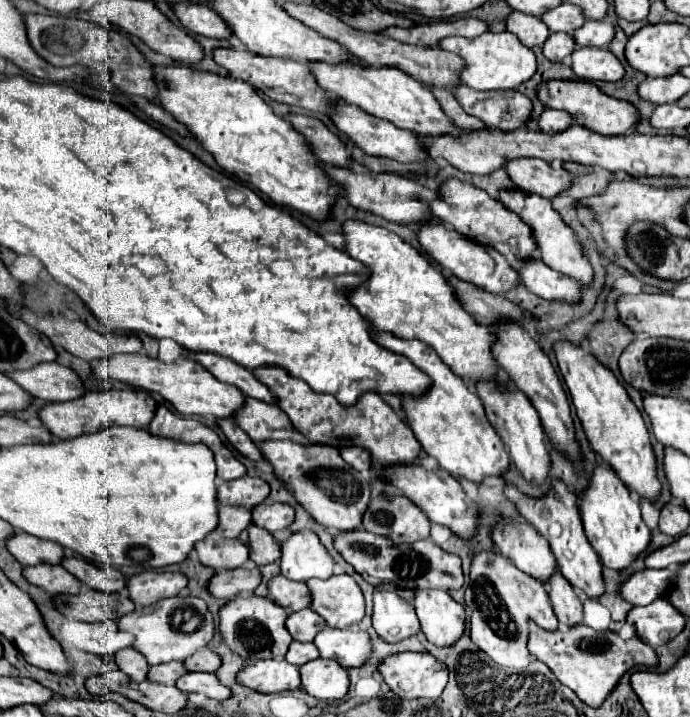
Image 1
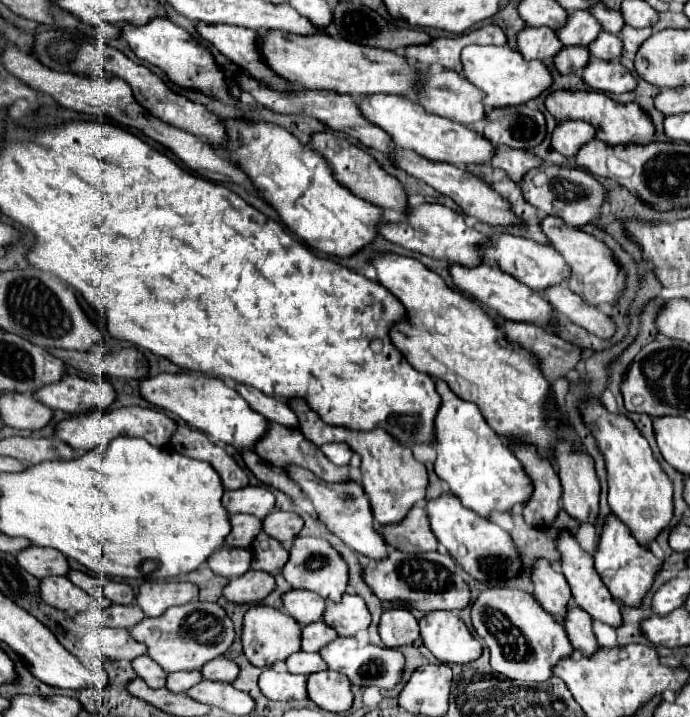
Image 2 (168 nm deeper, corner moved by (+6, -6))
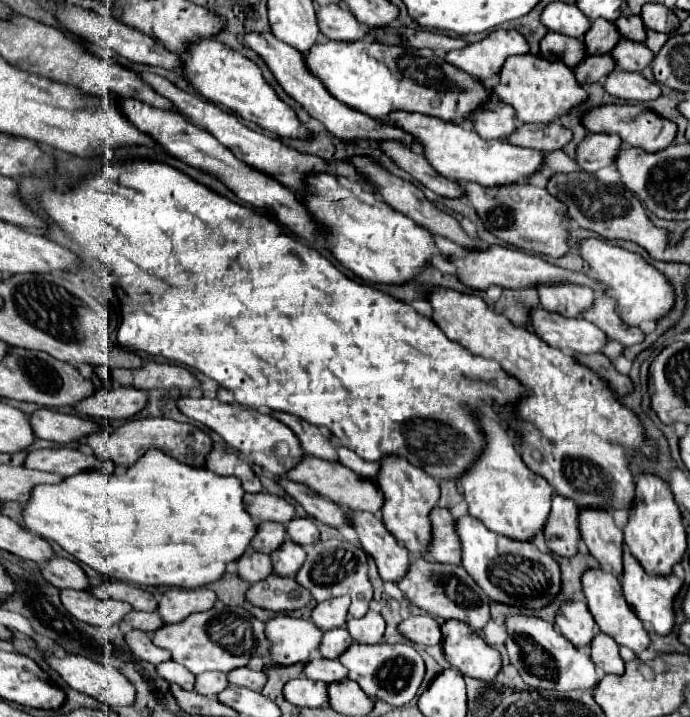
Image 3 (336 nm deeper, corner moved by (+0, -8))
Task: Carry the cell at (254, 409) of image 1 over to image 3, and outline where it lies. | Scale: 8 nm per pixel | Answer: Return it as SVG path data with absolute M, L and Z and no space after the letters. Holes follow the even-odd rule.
M305 456L303 462L299 462L289 474L287 474L289 480L293 482L299 482L299 484L305 484L309 486L311 490L327 496L329 500L349 508L349 510L361 510L361 512L371 512L371 514L377 514L381 508L383 508L383 492L377 488L377 484L373 480L367 480L367 478L361 478L359 474L355 474L353 470L345 468L343 464L331 464L327 460L319 460L315 456Z

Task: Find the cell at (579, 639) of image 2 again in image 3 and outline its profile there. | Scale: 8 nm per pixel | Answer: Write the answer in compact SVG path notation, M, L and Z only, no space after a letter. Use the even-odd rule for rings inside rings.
M597 632L595 640L591 642L591 660L603 674L621 676L625 672L625 662L619 656L619 646L611 636Z

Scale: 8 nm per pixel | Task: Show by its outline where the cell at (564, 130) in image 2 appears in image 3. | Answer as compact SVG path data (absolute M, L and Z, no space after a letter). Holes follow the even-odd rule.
M589 134L577 148L577 162L585 172L597 172L599 168L613 166L621 150L619 136L599 136Z

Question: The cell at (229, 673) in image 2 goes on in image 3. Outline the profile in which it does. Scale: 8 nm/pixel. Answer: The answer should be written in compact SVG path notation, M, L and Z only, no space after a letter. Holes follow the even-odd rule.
M237 668L235 672L229 672L227 678L231 680L231 684L241 686L241 688L249 688L249 690L261 690L267 682L265 672L257 672L251 668Z

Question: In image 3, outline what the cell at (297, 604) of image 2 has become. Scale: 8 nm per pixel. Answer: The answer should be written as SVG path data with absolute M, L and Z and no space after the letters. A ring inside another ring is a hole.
M349 596L343 598L333 598L327 602L319 602L311 614L311 620L323 630L333 630L333 628L343 628L349 618Z

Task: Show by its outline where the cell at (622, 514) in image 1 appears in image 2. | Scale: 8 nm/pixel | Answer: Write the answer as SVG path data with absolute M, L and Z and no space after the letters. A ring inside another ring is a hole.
M611 512L605 516L601 526L601 536L595 548L595 570L601 576L603 584L609 588L609 592L623 604L637 606L643 598L643 594L649 590L653 576L661 568L661 560L653 556L653 552L645 546L641 546L633 534L625 528L625 522L615 518Z

